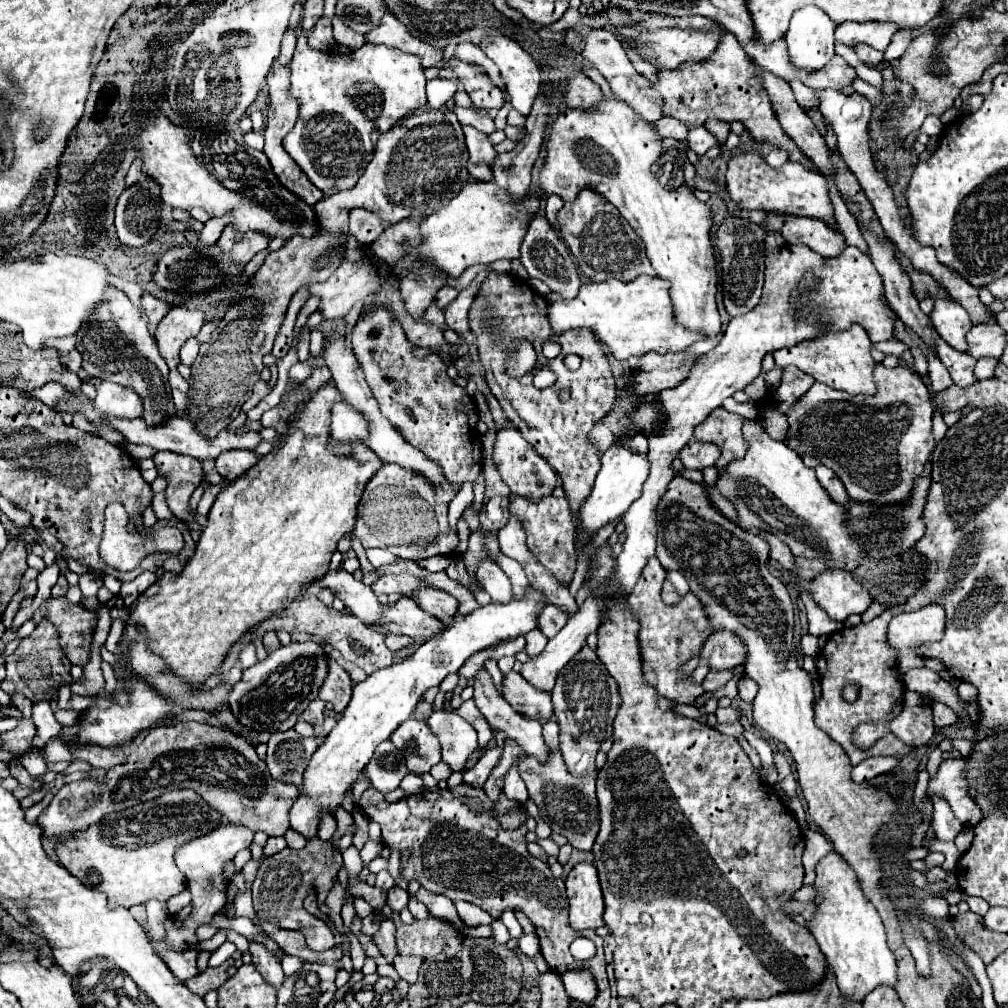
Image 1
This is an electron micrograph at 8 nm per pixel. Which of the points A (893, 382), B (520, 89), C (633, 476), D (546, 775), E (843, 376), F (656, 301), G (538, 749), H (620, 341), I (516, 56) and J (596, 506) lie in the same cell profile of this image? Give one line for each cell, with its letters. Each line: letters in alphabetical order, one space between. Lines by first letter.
A
B I
C J
D
E
F H
G

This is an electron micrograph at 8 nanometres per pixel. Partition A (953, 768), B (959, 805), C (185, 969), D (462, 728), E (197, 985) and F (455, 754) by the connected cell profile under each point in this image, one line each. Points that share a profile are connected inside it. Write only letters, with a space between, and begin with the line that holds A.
A B
C
D F
E

